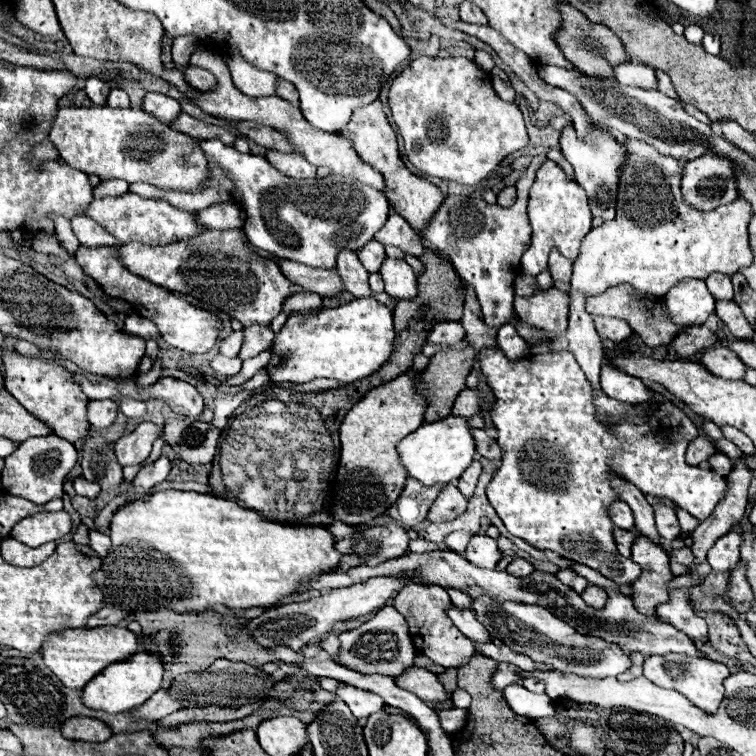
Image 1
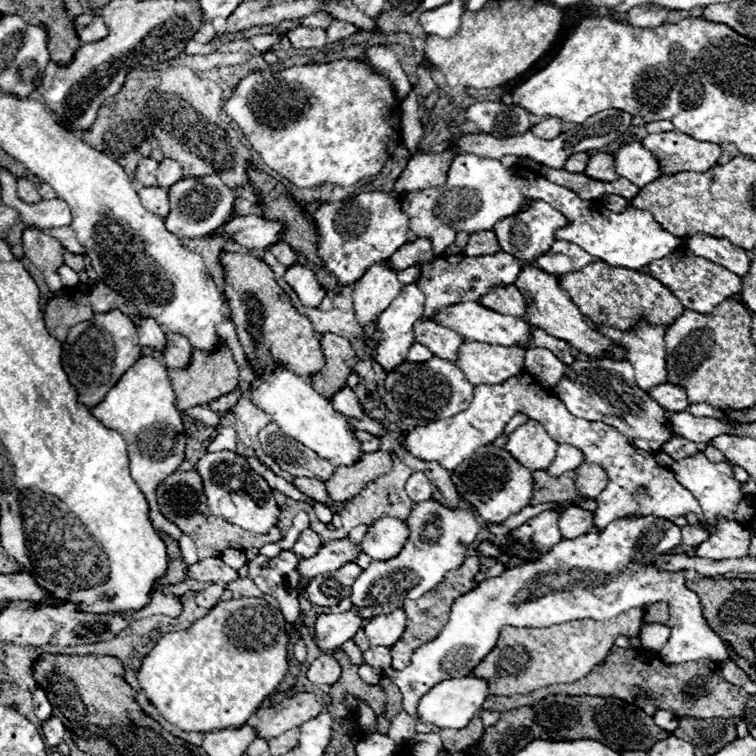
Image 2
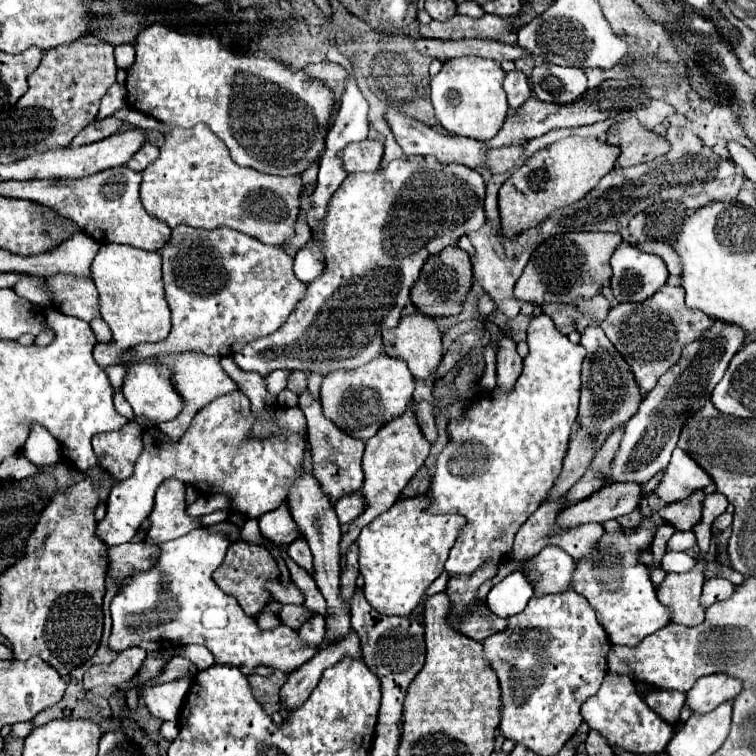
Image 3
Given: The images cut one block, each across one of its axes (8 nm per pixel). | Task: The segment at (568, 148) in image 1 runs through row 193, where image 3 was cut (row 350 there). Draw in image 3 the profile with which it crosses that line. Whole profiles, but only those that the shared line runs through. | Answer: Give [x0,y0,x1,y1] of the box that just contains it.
[576,326,644,444]

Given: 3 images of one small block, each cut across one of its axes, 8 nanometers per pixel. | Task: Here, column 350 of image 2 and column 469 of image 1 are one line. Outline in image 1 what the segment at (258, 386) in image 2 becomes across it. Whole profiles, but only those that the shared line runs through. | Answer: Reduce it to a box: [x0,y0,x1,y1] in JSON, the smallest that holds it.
[396,416,476,486]

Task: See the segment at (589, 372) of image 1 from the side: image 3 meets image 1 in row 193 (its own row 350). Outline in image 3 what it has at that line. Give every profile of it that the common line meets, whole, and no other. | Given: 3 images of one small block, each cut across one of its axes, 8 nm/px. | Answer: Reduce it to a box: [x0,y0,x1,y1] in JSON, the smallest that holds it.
[600,286,712,392]

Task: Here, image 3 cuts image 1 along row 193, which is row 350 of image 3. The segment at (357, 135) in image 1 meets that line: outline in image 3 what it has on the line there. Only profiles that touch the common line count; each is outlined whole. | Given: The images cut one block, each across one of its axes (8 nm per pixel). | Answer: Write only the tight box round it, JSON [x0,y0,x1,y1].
[384,310,442,378]

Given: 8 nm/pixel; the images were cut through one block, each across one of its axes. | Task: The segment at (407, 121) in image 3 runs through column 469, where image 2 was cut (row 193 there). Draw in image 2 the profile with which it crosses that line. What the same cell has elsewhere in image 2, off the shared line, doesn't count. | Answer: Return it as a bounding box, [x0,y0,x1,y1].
[138,186,170,218]

